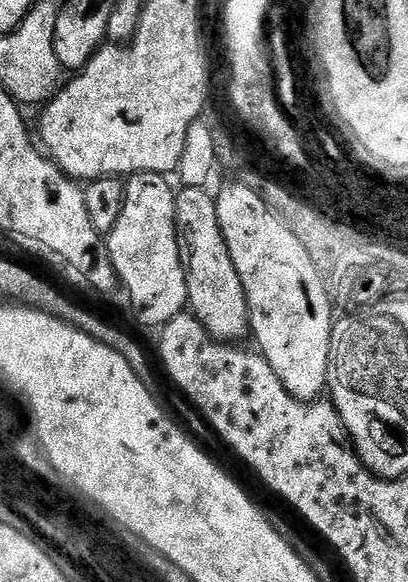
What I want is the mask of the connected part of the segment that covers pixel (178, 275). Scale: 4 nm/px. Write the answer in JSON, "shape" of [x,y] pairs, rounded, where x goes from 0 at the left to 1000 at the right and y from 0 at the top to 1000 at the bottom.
{"shape":[[[328,297],[306,311],[306,349],[292,383],[262,404],[262,423],[270,450],[277,454],[294,488],[316,502],[316,517],[336,536],[336,545],[355,558],[402,562],[419,548],[456,536],[463,522],[458,479],[453,478],[456,450],[449,447],[449,421],[439,412],[429,383],[429,349],[434,332],[412,318],[392,297]]]}

